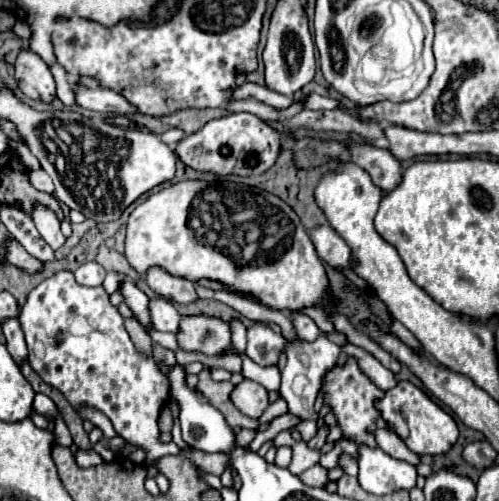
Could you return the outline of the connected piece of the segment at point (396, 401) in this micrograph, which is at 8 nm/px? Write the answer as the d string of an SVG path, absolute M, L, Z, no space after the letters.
M397 382L397 386L387 390L385 398L377 402L377 408L383 412L383 418L391 424L391 428L403 438L407 448L419 456L445 454L459 438L459 428L453 416L449 416L441 406L437 406L423 390L419 390L411 382Z

